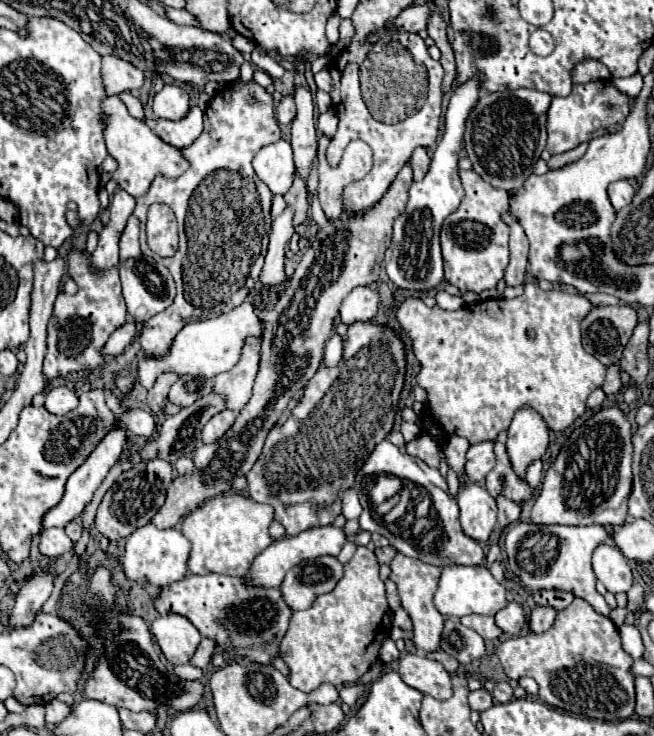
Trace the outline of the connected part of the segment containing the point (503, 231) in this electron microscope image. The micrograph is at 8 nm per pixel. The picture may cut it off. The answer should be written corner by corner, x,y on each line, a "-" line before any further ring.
460,171
460,179
466,197
460,207
444,221
440,235
444,271
446,281
460,291
482,293
498,285
510,261
508,225
502,221
502,215
508,211
508,193
504,189
494,189
474,171

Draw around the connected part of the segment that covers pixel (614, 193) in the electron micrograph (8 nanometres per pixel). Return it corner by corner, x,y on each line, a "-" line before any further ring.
616,181
608,187
608,197
610,197
610,203
616,211
624,209
626,205
630,205
632,197
636,195
634,187
630,185
630,181

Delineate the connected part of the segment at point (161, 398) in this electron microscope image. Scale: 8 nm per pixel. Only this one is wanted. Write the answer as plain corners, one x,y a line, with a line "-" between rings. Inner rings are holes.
162,375
162,377
154,383
154,387
148,391
146,403
148,403
150,411
152,411
156,417
162,415
162,409
164,409
164,403
166,403
166,395
168,395
168,389
170,389
170,385
172,385
176,379
178,379
178,375

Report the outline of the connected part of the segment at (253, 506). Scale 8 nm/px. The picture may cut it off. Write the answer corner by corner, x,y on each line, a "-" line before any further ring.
224,493
204,501
182,521
182,533
192,543
188,571
194,575
224,573
232,577
244,577
254,557
272,543
272,537
268,535
268,525
272,519
274,509
270,505
256,503
242,493

